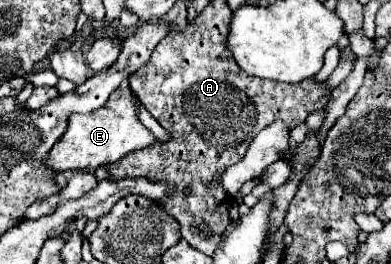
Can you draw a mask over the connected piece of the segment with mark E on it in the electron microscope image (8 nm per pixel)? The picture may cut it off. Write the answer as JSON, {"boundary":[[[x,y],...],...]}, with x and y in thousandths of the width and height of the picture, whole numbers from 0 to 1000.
{"boundary":[[[322,284],[317,314],[307,314],[307,330],[281,360],[271,405],[220,428],[220,436],[205,436],[205,428],[179,436],[169,504],[133,557],[123,602],[113,602],[118,610],[113,625],[123,640],[133,640],[138,655],[159,655],[159,648],[179,648],[179,640],[240,648],[271,617],[292,617],[292,610],[312,602],[332,572],[368,564],[384,542],[394,542],[394,511],[353,458],[348,367],[338,360],[338,337],[327,330],[327,299],[332,292]]]}

